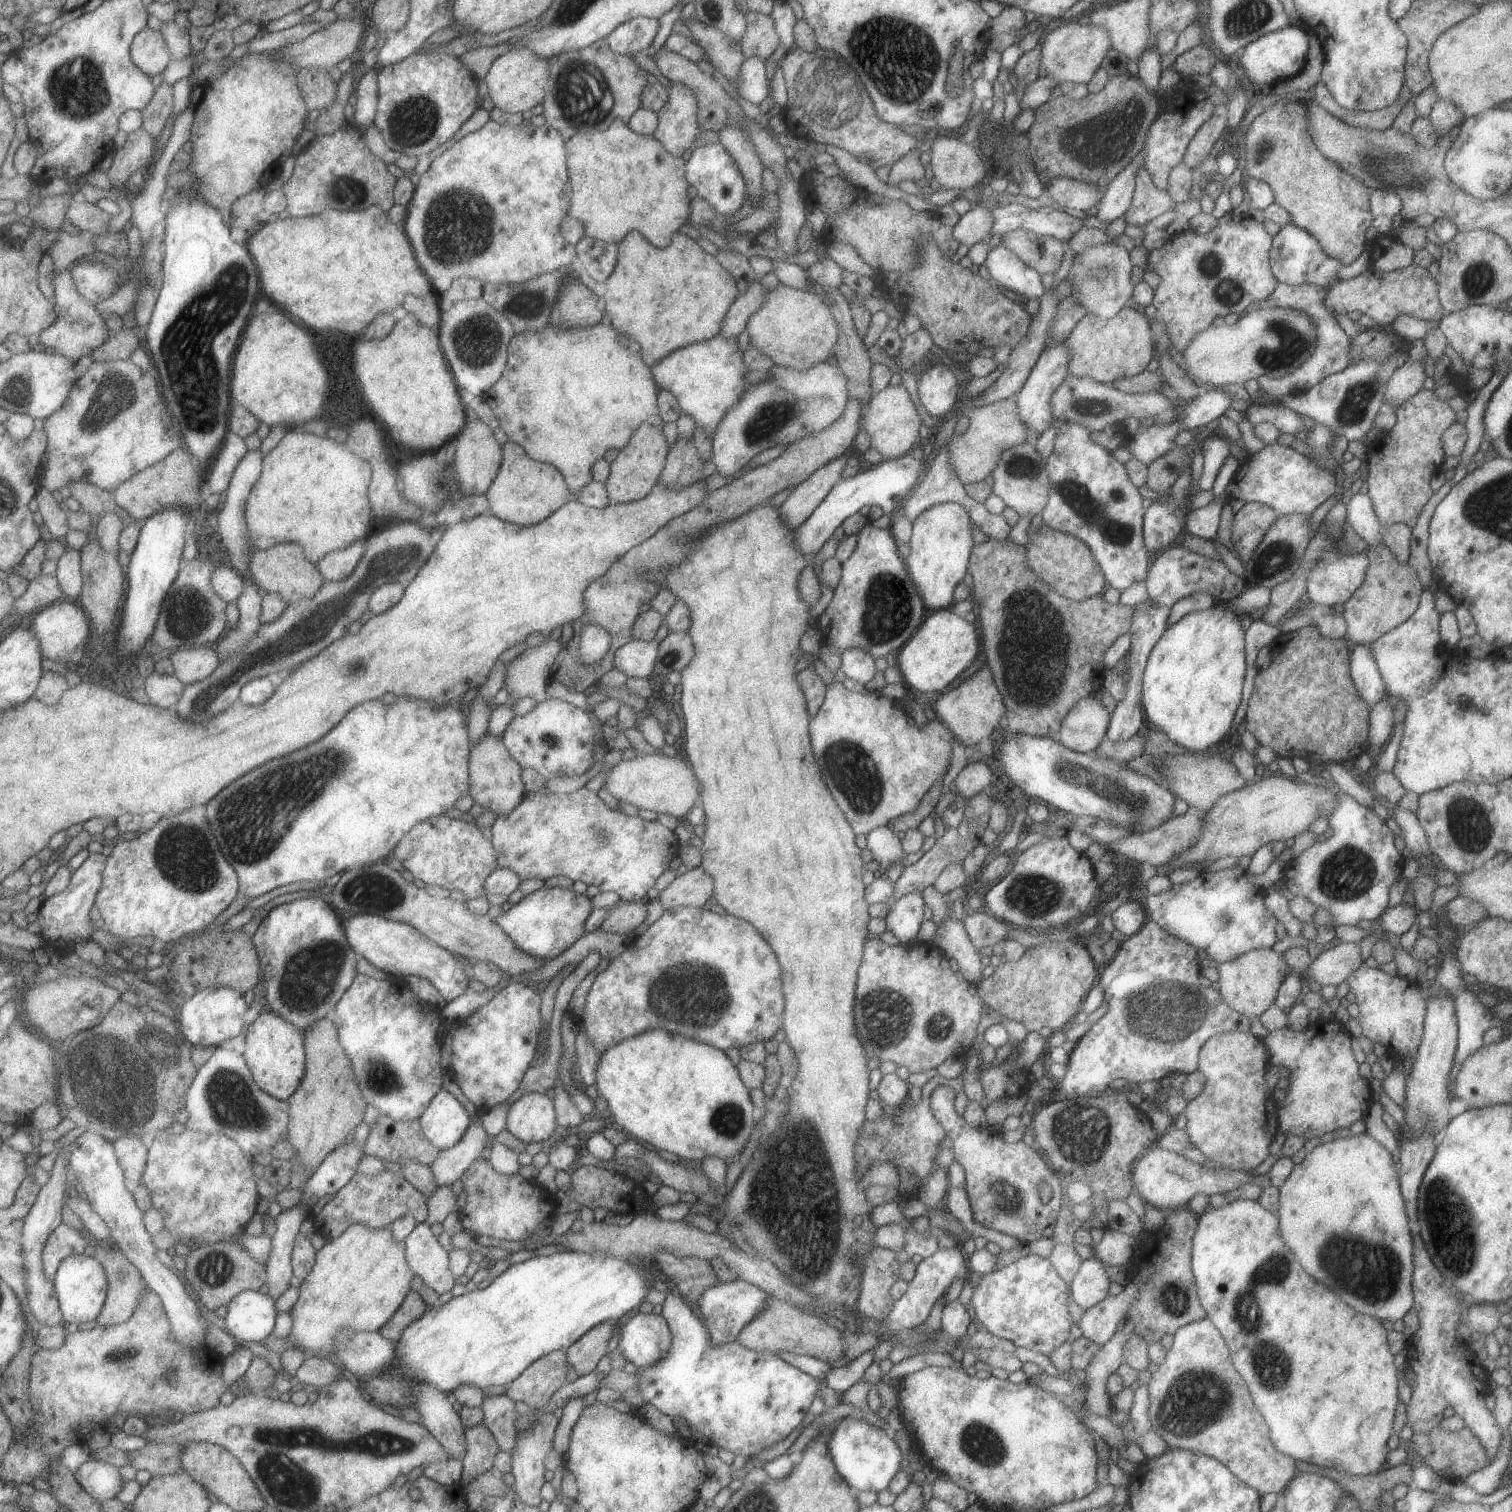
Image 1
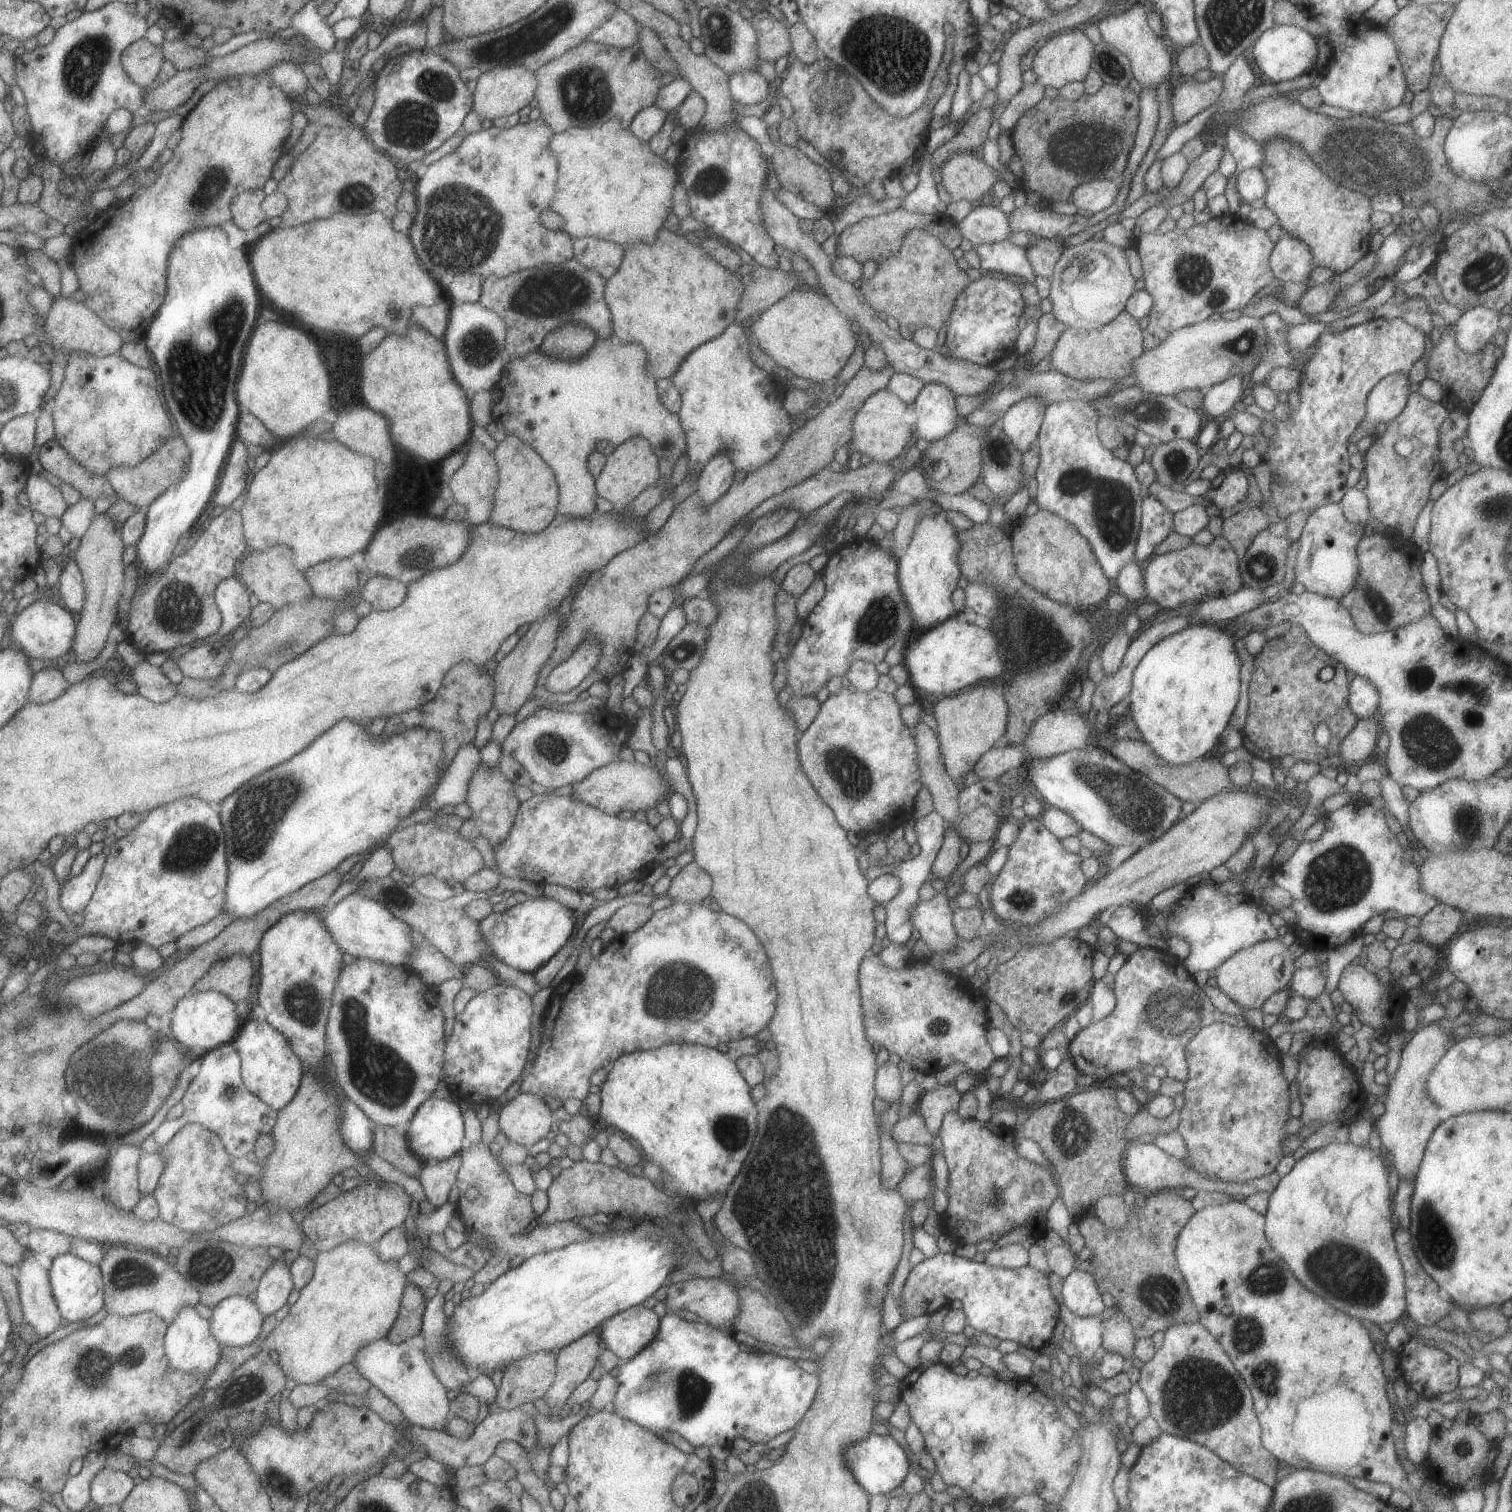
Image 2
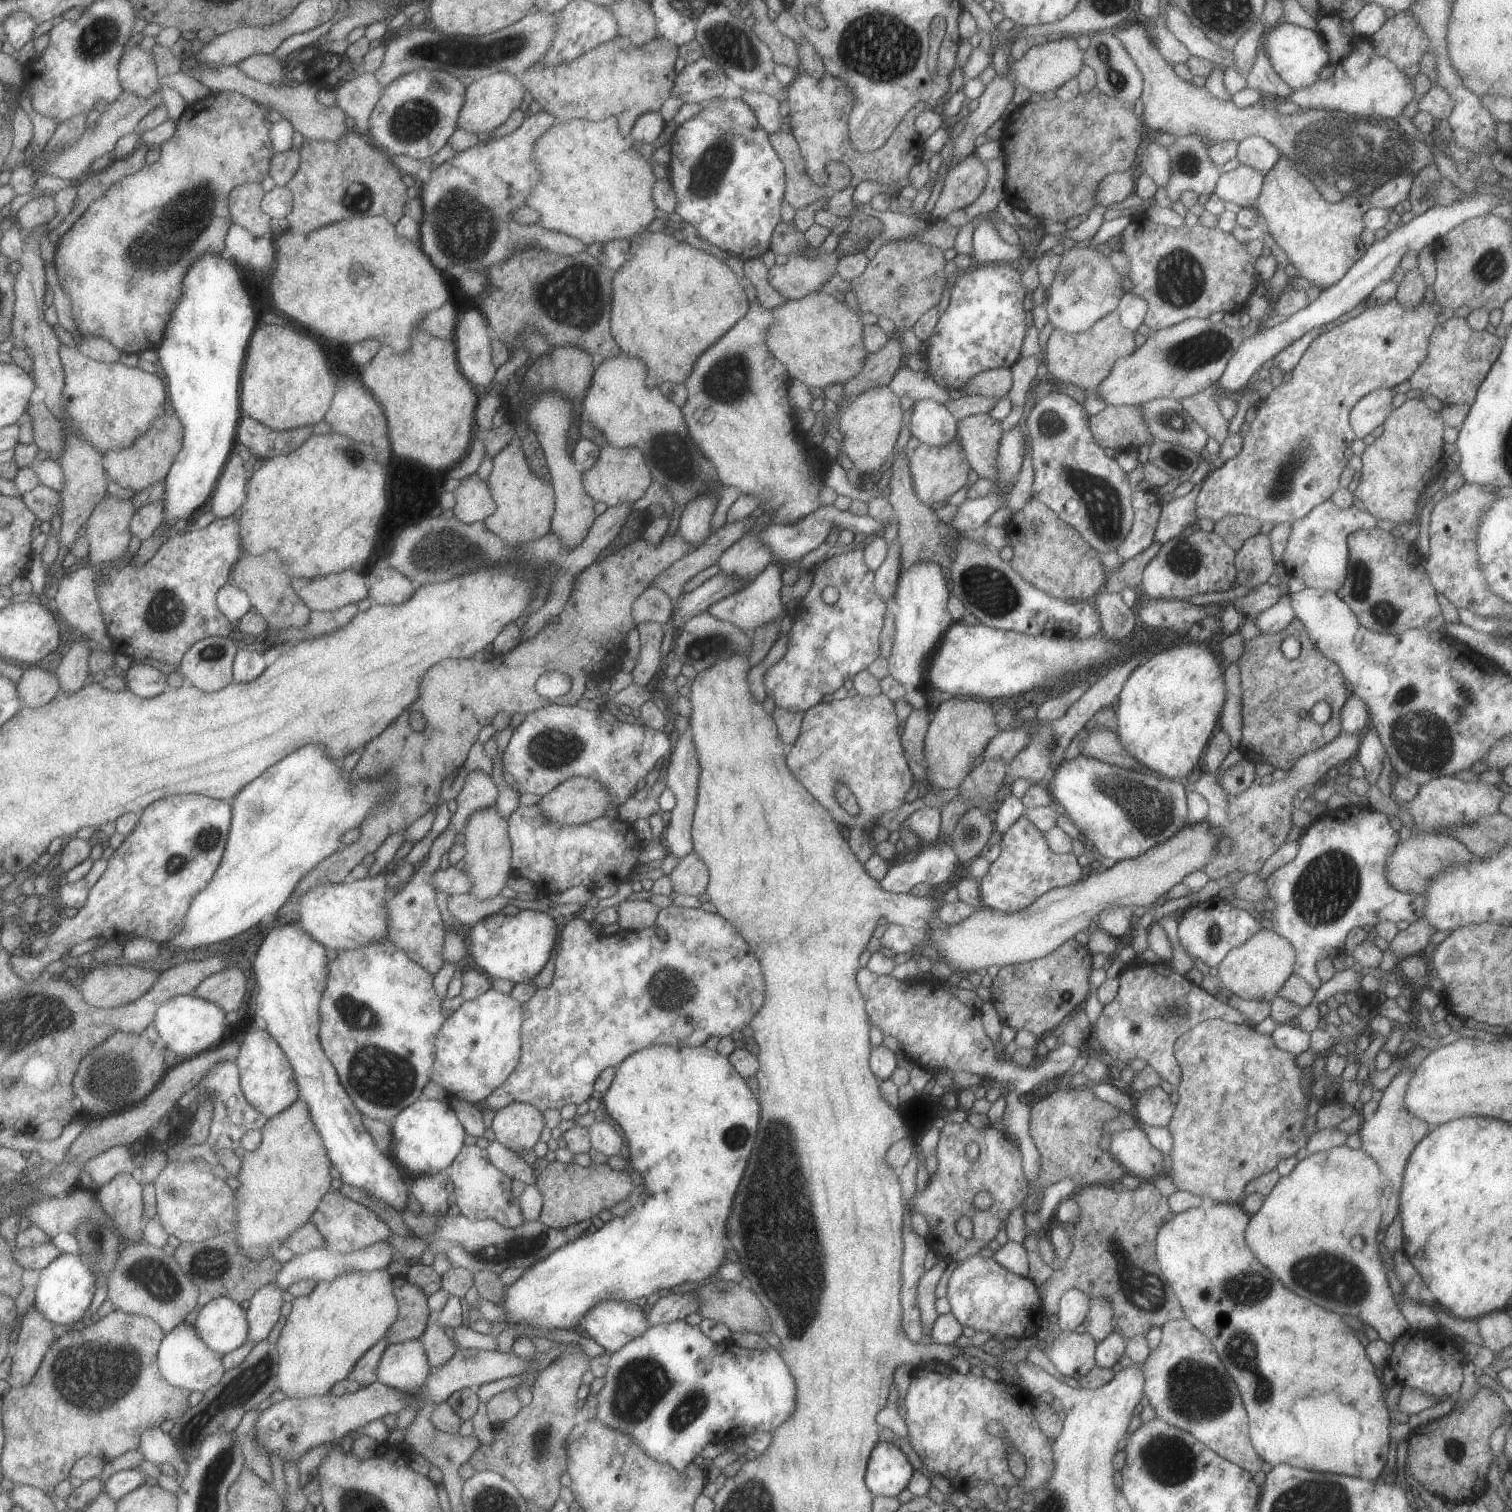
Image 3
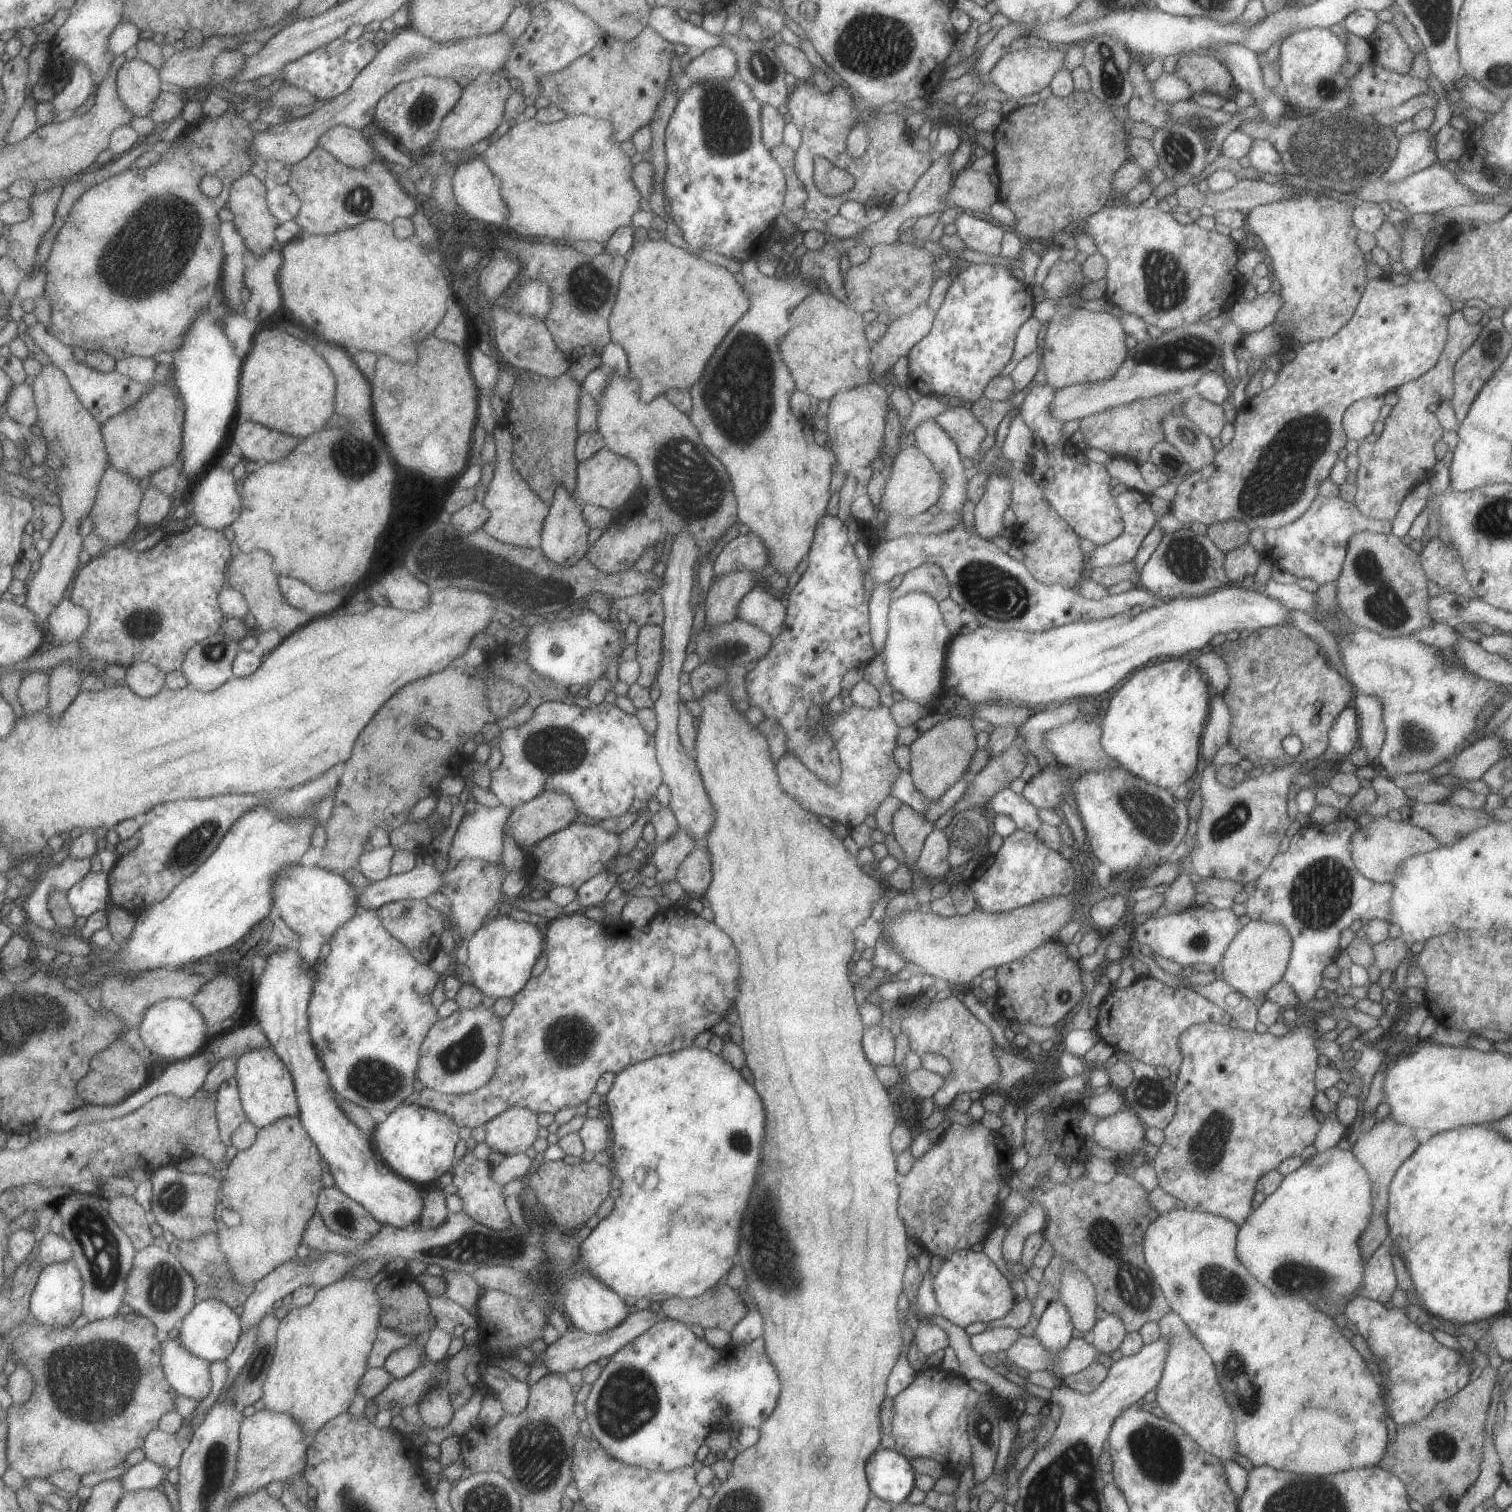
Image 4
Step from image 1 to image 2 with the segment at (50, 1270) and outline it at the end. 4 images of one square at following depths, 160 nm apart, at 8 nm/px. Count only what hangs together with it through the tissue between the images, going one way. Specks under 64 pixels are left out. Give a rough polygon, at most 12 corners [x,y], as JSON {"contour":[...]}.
{"contour":[[31,1228],[23,1240],[54,1260],[71,1253],[75,1237]]}

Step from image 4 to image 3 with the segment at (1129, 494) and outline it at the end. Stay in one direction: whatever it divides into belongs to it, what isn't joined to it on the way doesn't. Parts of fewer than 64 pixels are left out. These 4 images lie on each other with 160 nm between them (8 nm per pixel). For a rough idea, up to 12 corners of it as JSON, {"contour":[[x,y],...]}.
{"contour":[[1133,490],[1131,529],[1115,548],[1123,561],[1153,543],[1161,511],[1155,490]]}

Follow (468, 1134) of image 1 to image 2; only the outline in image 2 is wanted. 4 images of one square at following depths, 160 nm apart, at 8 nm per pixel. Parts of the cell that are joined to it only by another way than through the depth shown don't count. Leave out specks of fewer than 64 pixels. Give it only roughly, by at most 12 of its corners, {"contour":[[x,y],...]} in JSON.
{"contour":[[459,1153],[423,1163],[417,1179],[434,1207],[447,1202],[455,1184]]}

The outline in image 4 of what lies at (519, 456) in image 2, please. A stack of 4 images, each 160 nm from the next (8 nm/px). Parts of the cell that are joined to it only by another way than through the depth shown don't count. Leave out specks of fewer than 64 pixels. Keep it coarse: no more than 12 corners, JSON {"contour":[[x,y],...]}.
{"contour":[[507,423],[492,432],[493,476],[482,529],[499,542],[540,546],[549,506],[512,459]]}

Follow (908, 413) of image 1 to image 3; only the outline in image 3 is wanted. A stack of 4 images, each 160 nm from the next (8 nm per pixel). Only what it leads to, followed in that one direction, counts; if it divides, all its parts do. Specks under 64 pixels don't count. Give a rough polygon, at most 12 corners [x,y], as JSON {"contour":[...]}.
{"contour":[[888,386],[845,398],[823,388],[841,412],[839,449],[859,473],[878,473],[901,424]]}

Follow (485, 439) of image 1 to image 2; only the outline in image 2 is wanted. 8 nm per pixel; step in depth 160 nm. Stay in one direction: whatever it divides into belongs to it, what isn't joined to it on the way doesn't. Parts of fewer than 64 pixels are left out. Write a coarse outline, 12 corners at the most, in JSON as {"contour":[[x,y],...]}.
{"contour":[[470,436],[449,487],[470,525],[490,518],[498,468]]}

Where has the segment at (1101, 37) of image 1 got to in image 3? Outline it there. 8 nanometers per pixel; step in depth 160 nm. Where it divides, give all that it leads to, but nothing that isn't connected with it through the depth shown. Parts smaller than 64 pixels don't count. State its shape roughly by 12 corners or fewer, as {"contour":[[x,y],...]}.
{"contour":[[1074,37],[1049,38],[1012,60],[1013,82],[1055,91],[1077,76]]}

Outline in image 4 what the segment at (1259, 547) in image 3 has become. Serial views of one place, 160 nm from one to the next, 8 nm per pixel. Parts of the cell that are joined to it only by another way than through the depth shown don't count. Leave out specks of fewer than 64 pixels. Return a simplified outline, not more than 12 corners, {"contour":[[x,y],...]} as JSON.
{"contour":[[1248,544],[1223,556],[1228,584],[1253,575],[1264,558]]}

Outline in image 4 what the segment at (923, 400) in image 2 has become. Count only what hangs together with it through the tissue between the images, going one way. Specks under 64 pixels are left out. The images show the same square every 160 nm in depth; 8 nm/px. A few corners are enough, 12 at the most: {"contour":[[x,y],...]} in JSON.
{"contour":[[923,420],[912,430],[916,448],[943,478],[935,502],[961,518],[967,497],[962,457],[955,442]]}

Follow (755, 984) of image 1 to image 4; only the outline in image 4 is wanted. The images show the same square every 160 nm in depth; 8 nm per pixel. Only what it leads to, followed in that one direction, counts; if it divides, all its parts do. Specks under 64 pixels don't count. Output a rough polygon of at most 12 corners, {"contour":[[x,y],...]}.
{"contour":[[674,905],[547,926],[473,1092],[401,1102],[467,1129],[586,1102],[691,1047],[739,962]]}

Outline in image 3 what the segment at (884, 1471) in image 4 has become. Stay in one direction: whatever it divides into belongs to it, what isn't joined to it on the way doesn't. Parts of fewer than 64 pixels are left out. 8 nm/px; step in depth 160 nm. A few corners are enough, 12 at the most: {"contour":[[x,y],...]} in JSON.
{"contour":[[881,1439],[864,1482],[871,1495],[897,1497],[913,1472],[901,1450]]}

